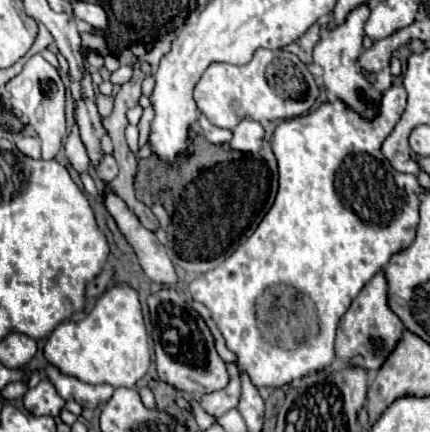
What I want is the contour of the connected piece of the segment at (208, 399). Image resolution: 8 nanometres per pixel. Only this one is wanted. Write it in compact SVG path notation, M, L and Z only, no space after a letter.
M227 362L227 372L229 372L229 376L231 376L231 382L229 382L227 388L199 396L201 408L203 408L207 414L211 414L211 416L223 416L225 412L237 408L237 404L239 404L241 378L239 378L237 366L235 366L233 362Z

